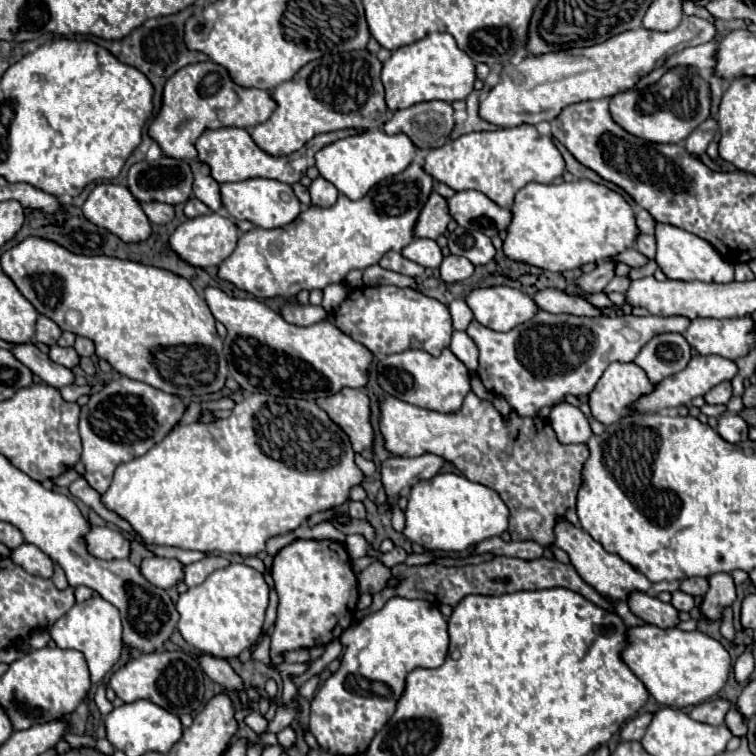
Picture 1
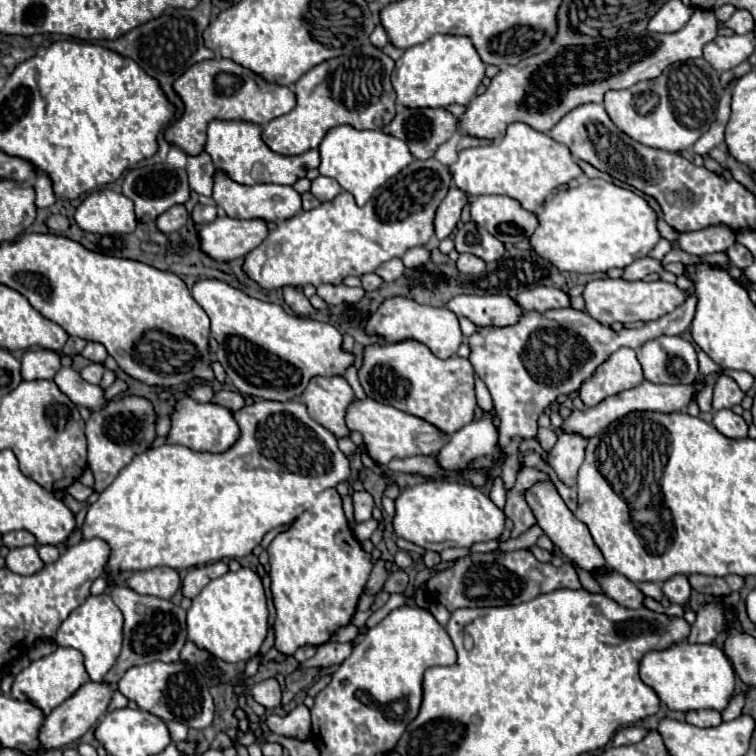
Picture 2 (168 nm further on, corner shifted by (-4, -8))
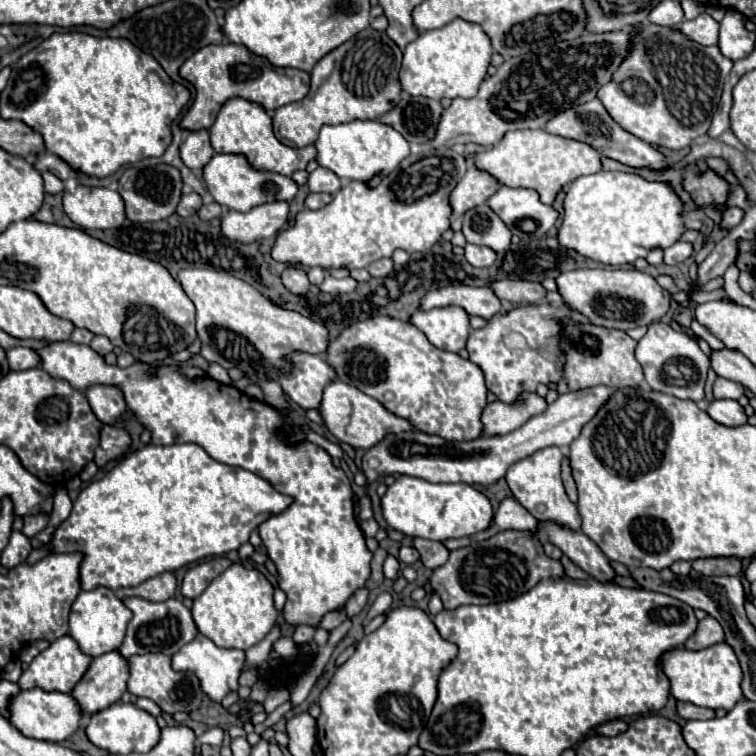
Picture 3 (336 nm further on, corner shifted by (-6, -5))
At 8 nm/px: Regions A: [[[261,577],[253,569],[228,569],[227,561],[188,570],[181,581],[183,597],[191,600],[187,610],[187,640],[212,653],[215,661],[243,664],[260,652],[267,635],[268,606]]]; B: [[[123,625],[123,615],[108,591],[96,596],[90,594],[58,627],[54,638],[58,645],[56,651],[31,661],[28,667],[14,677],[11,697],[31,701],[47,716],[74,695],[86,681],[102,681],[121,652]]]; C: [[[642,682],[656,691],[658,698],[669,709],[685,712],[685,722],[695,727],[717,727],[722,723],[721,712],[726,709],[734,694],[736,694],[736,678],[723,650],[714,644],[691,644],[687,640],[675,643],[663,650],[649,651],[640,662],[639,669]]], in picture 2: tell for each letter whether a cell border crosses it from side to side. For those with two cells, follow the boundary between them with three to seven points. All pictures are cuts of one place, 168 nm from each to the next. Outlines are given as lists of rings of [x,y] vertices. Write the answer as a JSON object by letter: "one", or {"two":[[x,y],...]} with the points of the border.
{"A":{"two":[[229,570],[212,578],[198,594],[190,599]]},"B":{"two":[[58,646],[71,646],[82,655],[83,665],[89,679]]},"C":{"two":[[685,712],[687,710],[704,708],[711,708],[720,712]]}}

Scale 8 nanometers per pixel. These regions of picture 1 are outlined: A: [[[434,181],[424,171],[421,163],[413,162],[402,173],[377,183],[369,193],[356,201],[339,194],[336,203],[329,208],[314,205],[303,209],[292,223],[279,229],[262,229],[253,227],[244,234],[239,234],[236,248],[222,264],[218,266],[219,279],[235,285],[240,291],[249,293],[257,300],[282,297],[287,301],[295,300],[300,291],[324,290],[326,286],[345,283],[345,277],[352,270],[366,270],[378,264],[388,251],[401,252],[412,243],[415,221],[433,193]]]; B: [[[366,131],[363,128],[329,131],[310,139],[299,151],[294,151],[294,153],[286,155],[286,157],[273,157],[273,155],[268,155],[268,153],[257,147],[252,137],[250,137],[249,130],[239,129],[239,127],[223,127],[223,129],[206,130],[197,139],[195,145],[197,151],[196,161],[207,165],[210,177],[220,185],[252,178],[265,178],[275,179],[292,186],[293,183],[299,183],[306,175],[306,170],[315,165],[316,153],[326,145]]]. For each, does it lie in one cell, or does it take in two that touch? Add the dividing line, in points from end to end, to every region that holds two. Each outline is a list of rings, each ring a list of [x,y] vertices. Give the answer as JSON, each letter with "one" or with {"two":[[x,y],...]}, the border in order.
{"A":"one","B":"one"}

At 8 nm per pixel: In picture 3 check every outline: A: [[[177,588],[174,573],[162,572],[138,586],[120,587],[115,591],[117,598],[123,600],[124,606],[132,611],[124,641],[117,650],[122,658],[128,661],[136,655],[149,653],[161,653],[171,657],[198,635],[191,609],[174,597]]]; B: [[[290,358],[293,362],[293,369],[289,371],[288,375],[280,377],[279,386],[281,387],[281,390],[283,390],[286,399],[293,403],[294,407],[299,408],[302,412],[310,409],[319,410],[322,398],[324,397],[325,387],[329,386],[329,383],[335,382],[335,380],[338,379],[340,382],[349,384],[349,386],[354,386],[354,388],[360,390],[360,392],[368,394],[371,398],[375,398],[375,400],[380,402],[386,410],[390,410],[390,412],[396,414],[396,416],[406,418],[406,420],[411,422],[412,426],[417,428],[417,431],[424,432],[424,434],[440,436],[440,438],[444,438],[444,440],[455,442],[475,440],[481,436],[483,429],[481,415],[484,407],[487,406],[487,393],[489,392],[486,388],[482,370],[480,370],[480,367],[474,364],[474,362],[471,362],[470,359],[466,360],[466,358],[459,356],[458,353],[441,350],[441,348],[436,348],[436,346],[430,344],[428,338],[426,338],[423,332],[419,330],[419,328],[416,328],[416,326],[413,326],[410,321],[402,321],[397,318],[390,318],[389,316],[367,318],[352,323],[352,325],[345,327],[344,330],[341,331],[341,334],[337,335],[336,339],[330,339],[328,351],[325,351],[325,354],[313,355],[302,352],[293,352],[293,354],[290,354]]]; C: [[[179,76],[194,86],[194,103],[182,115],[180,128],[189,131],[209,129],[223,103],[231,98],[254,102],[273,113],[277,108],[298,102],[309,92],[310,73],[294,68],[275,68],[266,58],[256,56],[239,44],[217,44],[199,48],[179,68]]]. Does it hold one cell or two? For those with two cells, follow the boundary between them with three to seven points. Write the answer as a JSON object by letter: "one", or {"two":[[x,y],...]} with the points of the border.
{"A":{"two":[[173,597],[152,601],[132,595],[123,601]]},"B":{"two":[[323,355],[331,367],[337,378]]},"C":"one"}

